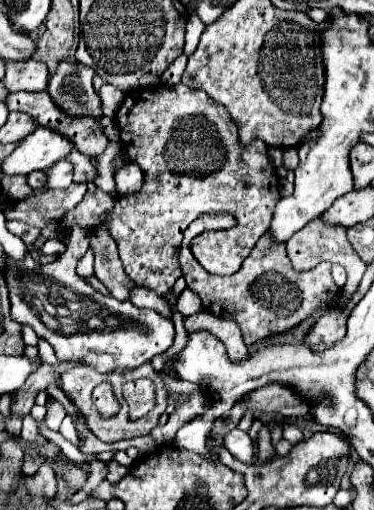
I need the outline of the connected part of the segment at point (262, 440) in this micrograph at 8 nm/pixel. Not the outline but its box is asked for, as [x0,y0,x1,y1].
[258,426,276,460]

